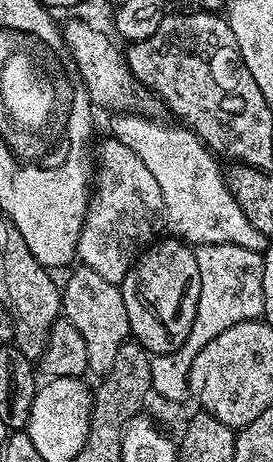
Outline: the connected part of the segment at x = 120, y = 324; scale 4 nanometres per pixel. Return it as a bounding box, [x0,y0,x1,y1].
[61,265,131,377]

